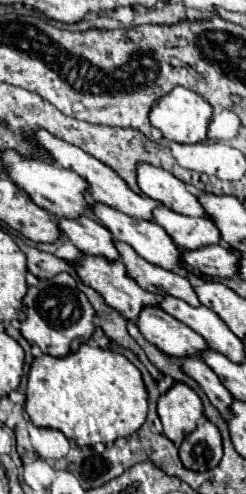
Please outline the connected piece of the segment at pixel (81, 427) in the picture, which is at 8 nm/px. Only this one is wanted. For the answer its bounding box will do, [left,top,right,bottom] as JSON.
[25,344,147,446]

